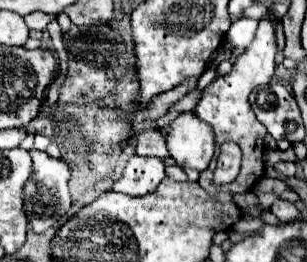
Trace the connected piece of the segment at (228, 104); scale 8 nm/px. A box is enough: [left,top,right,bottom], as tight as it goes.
[193,20,277,194]

